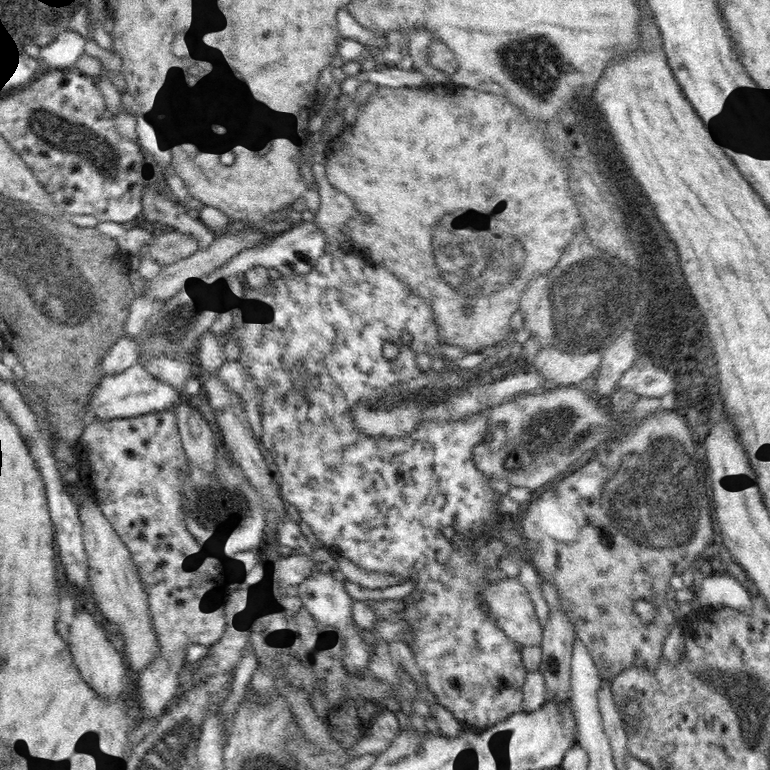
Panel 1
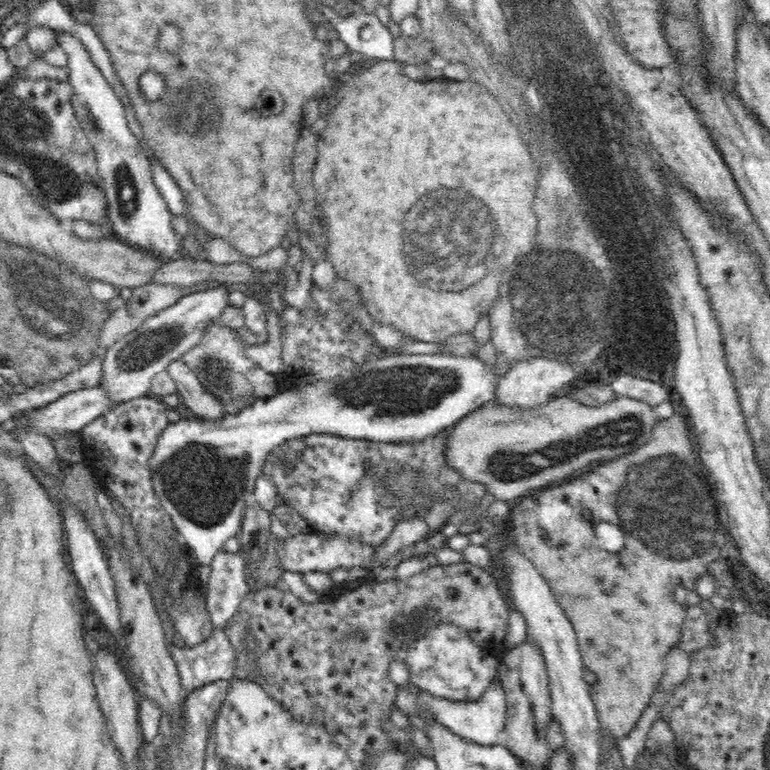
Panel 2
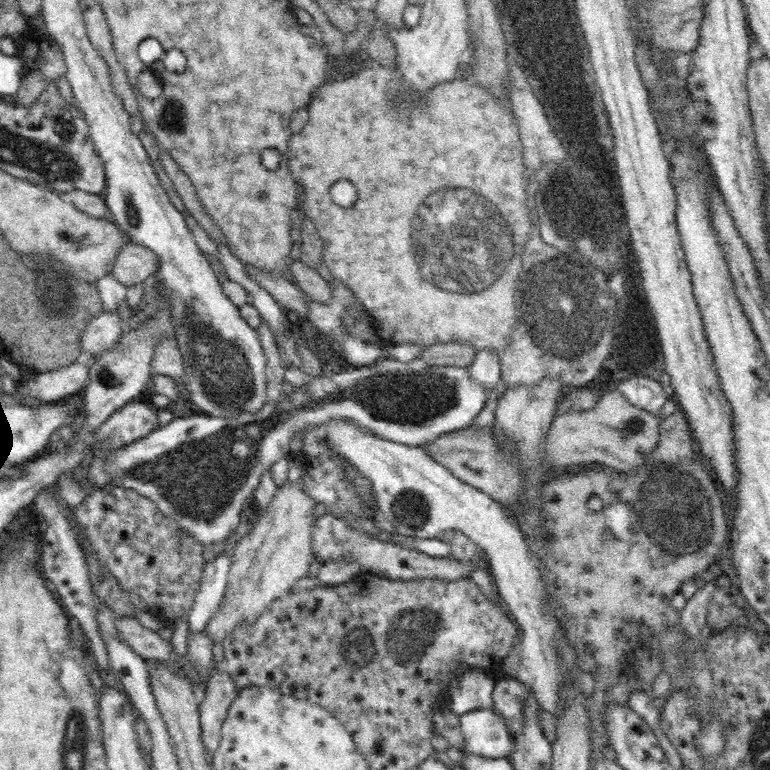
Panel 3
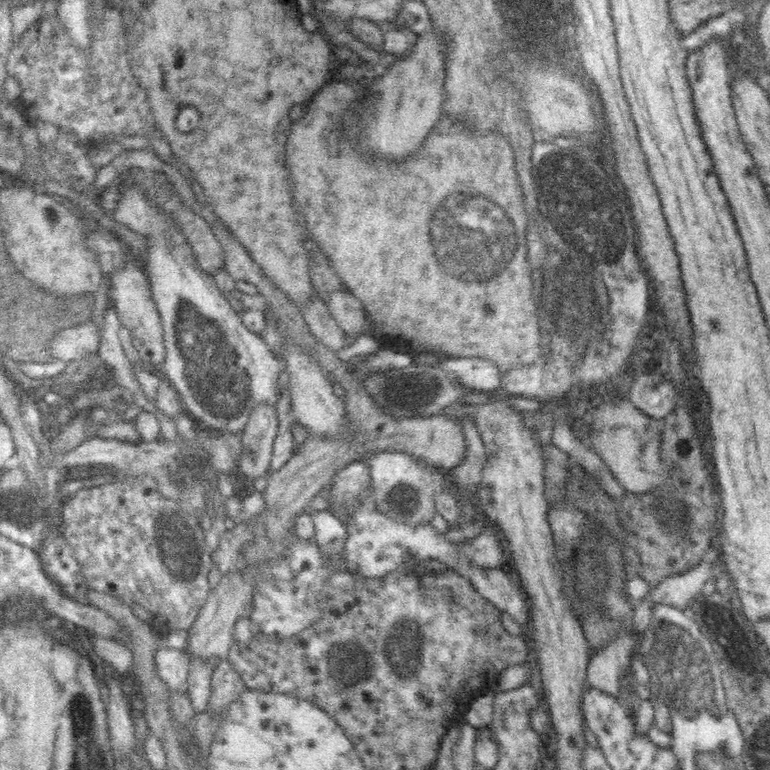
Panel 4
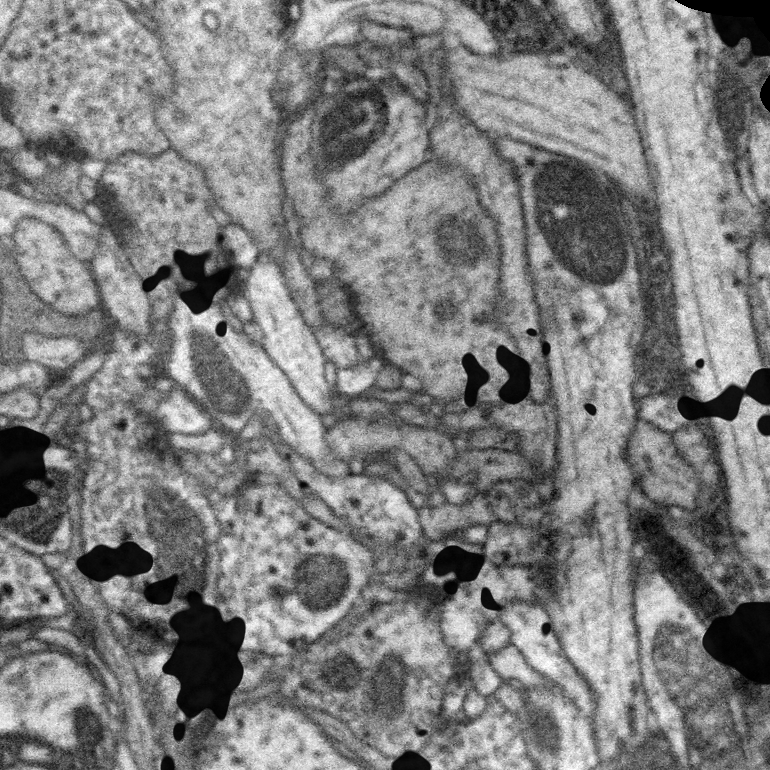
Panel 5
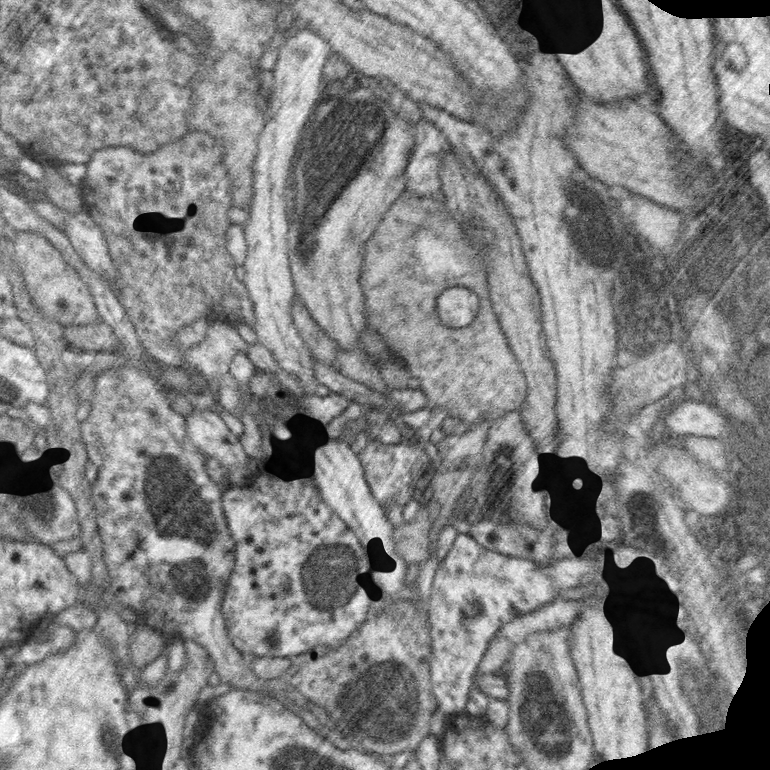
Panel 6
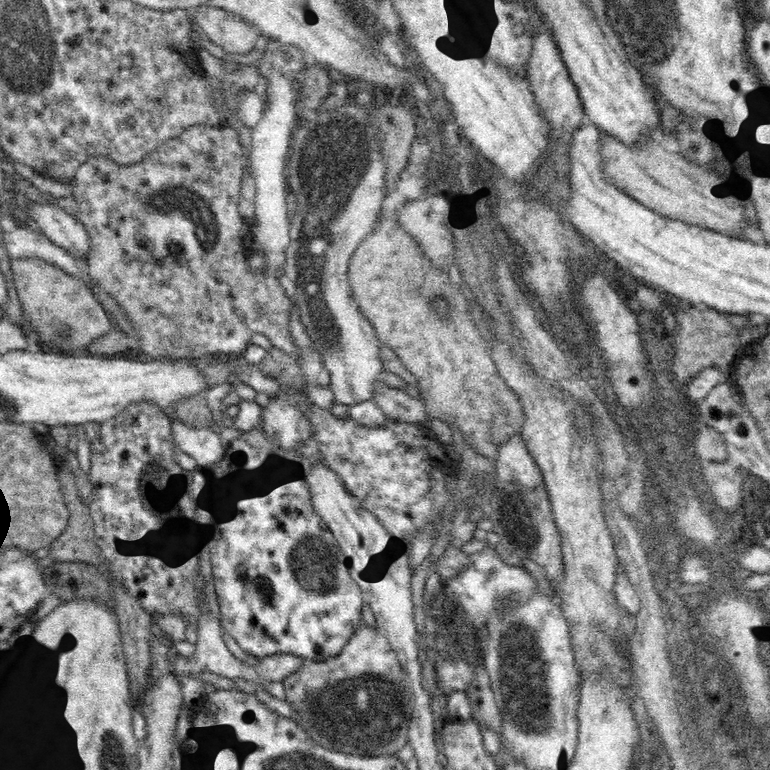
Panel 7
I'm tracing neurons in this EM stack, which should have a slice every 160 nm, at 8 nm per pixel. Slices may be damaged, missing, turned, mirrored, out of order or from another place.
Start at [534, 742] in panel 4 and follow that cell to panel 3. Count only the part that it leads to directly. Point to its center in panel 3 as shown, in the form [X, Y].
[508, 696]

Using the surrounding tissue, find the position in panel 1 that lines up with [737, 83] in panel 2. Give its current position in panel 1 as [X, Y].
[739, 72]

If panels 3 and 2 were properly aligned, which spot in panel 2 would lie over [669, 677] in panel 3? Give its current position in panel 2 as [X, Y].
[679, 674]

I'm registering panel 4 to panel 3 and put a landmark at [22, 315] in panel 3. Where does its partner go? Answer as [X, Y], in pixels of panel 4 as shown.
[18, 312]

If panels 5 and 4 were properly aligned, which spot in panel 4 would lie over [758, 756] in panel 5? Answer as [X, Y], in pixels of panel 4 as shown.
[756, 758]

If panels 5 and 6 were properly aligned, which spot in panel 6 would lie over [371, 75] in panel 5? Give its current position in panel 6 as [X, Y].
[376, 76]

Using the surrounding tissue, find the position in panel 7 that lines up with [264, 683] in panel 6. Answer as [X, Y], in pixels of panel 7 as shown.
[267, 688]

